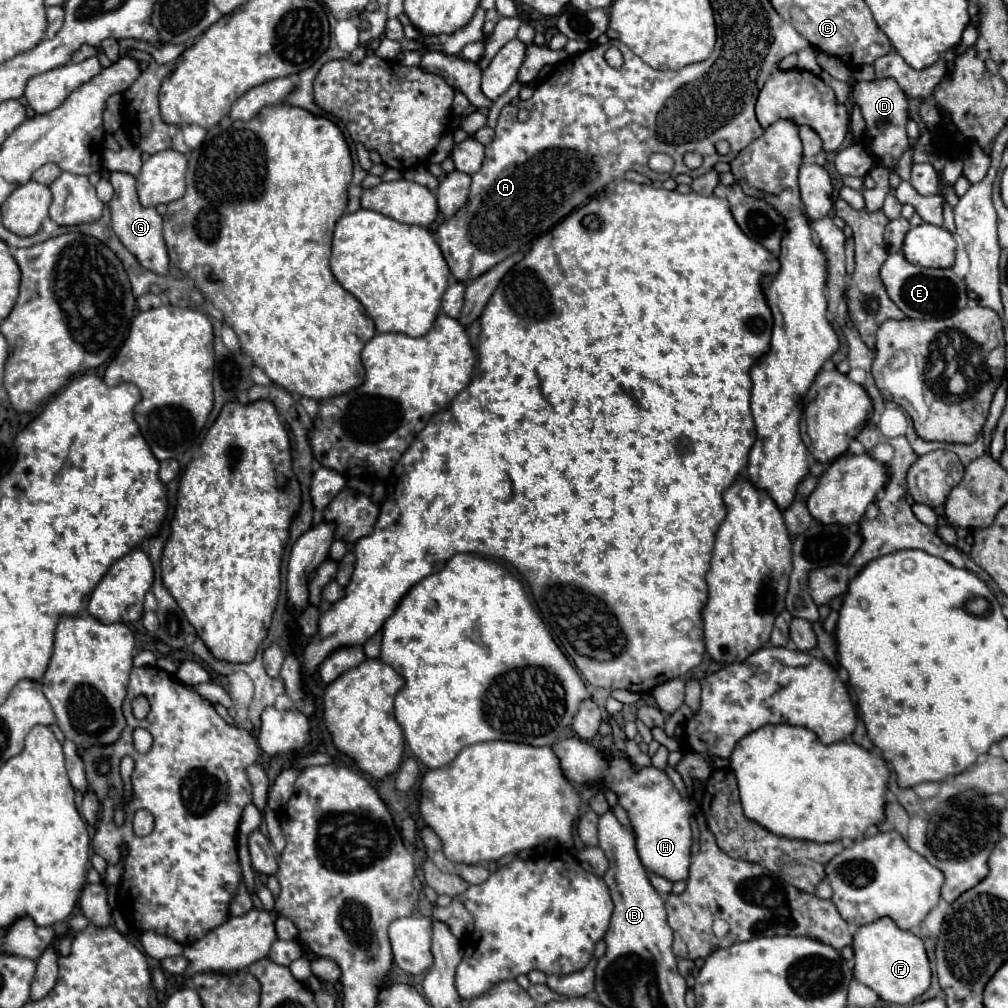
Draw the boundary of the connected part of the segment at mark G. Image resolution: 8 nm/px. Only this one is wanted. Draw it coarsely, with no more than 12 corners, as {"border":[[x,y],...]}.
{"border":[[112,171],[112,229],[156,273],[168,273],[162,217],[130,173]]}

